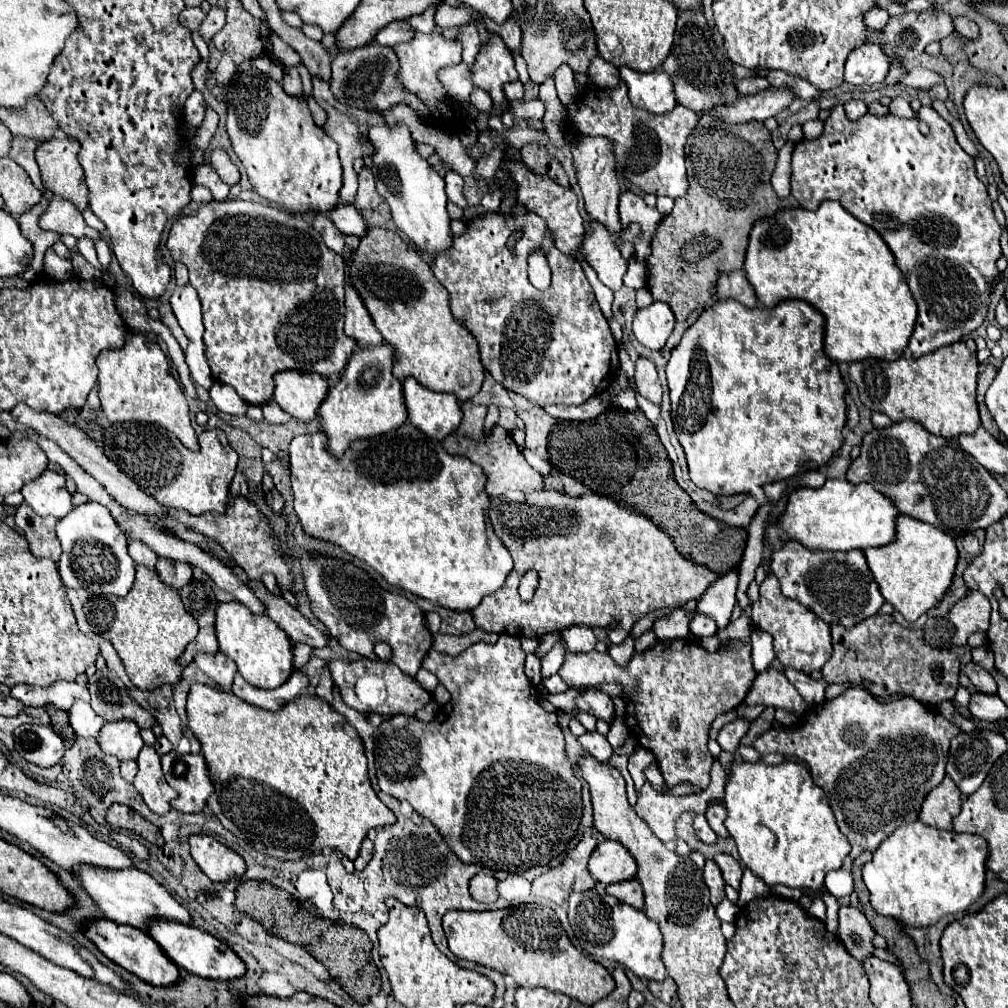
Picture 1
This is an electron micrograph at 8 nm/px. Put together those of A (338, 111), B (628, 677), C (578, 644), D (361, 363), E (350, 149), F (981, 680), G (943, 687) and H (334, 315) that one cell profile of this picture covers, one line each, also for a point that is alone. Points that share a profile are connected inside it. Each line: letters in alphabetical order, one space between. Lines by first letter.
A E
B
C
D
F
G
H

